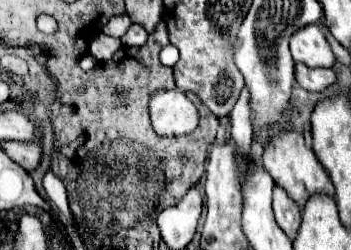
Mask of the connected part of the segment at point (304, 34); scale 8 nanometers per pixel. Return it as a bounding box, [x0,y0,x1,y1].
[289,24,335,68]

